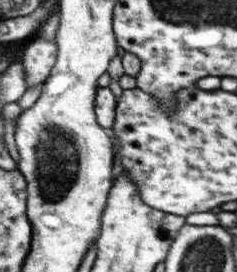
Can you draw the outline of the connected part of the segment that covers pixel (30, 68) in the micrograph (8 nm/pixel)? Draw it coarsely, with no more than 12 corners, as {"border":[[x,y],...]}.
{"border":[[32,37],[20,55],[27,88],[43,84],[57,43]]}

